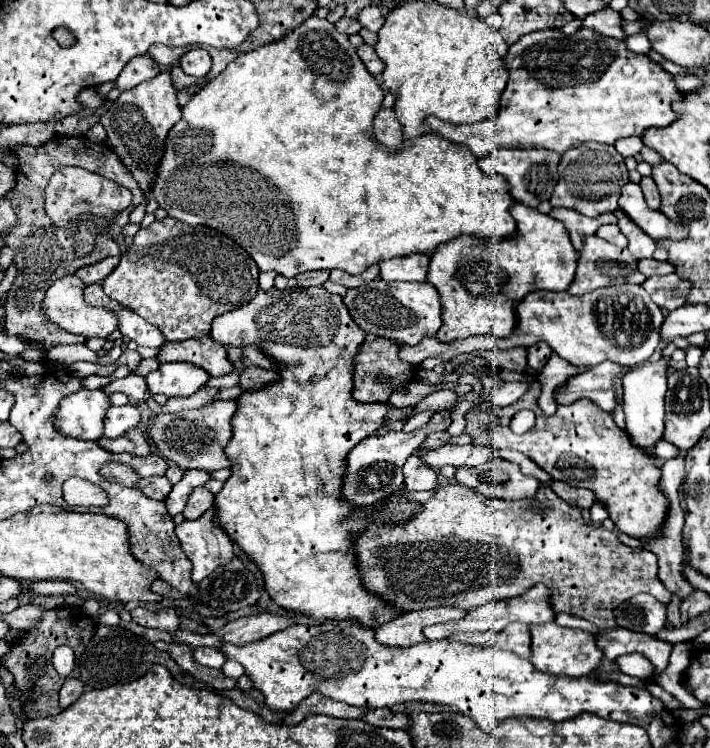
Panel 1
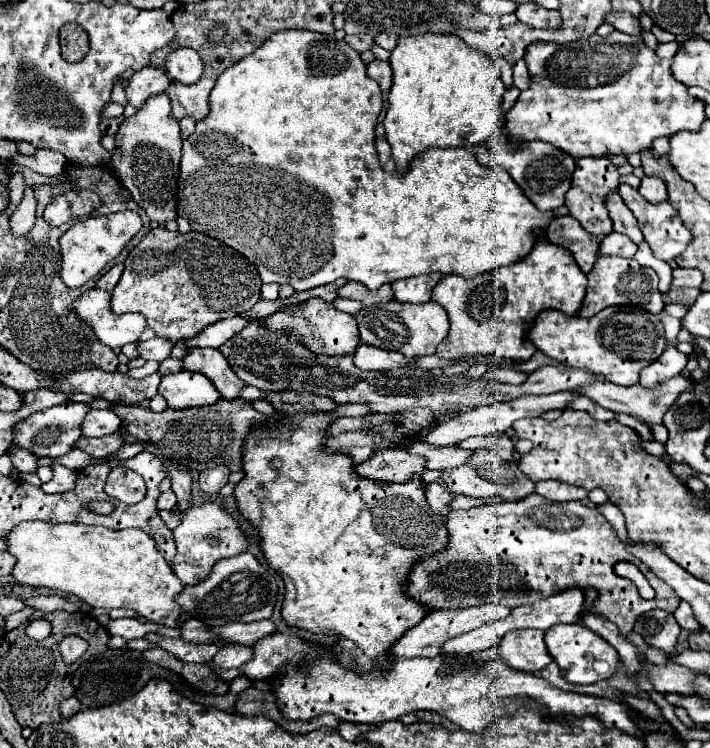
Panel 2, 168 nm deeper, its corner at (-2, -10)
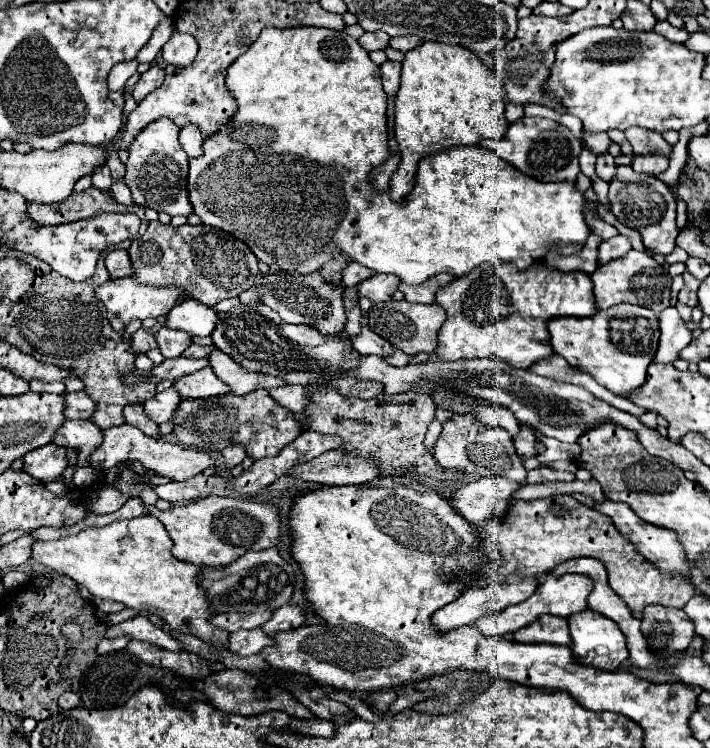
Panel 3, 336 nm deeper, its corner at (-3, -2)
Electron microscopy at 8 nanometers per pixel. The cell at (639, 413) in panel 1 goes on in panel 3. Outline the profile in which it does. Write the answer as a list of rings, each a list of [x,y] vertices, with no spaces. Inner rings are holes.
[[[667,307],[659,317],[659,331],[659,349],[653,361],[673,363],[679,359],[679,351],[691,343],[691,329],[687,329],[675,307]]]

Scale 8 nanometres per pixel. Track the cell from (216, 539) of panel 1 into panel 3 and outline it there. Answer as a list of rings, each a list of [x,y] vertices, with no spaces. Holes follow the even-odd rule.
[[[205,497],[167,511],[159,511],[153,505],[153,511],[147,513],[165,523],[173,539],[173,555],[181,561],[189,561],[201,567],[227,565],[233,563],[233,559],[239,559],[245,551],[263,551],[277,547],[283,535],[279,509],[269,503],[257,503],[247,499]]]

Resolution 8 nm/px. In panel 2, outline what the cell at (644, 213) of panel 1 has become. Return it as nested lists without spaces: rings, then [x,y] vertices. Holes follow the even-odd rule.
[[[620,185],[620,197],[624,199],[624,203],[630,207],[630,211],[634,213],[634,217],[638,219],[638,227],[644,233],[644,239],[648,241],[652,253],[662,259],[662,261],[670,261],[676,259],[678,255],[682,255],[688,247],[688,243],[692,241],[692,231],[688,231],[688,227],[684,227],[682,219],[678,217],[678,211],[670,205],[670,201],[652,205],[648,203],[636,189],[632,189],[630,185]]]

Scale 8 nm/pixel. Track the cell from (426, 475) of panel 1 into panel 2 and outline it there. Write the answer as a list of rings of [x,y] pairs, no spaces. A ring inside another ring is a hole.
[[[428,483],[424,491],[426,491],[426,501],[432,507],[432,511],[446,517],[450,513],[450,509],[446,505],[450,503],[452,493],[448,493],[440,483]]]

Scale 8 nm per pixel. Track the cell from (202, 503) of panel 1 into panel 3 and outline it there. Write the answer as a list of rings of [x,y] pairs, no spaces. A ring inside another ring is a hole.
[[[123,423],[121,427],[111,427],[109,431],[105,431],[105,443],[101,443],[101,447],[97,447],[97,451],[93,451],[93,455],[89,457],[89,463],[97,471],[105,471],[121,461],[127,461],[127,459],[137,459],[143,463],[143,467],[147,467],[163,477],[169,477],[171,481],[185,481],[193,475],[203,473],[207,467],[215,465],[215,459],[211,455],[207,455],[205,451],[171,445],[163,439],[151,439],[141,429],[127,425],[127,423]]]

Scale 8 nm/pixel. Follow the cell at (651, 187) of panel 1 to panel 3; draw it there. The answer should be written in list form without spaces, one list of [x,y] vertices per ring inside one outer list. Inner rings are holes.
[[[635,155],[631,167],[637,173],[651,173],[651,175],[661,175],[669,165],[669,157],[665,155]]]

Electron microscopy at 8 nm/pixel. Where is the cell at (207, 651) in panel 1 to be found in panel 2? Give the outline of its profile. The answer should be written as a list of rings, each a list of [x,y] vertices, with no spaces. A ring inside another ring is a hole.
[[[228,645],[216,653],[216,657],[212,659],[212,667],[214,669],[232,669],[232,667],[240,667],[242,663],[246,663],[250,659],[252,659],[252,647]]]

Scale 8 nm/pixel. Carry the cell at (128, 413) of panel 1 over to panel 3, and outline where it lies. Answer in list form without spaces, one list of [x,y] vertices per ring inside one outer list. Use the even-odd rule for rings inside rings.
[[[65,391],[65,415],[67,419],[89,419],[95,413],[95,403],[85,391]]]

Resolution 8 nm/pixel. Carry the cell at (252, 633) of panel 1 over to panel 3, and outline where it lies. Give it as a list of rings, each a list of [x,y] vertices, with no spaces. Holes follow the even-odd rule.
[[[137,615],[133,619],[127,619],[123,623],[117,623],[117,625],[111,625],[105,633],[107,639],[113,639],[113,637],[131,637],[131,639],[139,639],[139,641],[147,641],[147,643],[153,643],[161,649],[169,649],[169,651],[181,651],[181,645],[179,641],[175,641],[167,631],[155,627],[147,617],[143,615]]]

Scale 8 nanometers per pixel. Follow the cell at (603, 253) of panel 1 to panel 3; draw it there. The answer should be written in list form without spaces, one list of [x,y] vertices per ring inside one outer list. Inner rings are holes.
[[[631,249],[621,259],[601,265],[591,275],[591,279],[595,283],[597,307],[601,307],[601,309],[609,309],[619,303],[635,303],[635,305],[643,305],[659,315],[665,307],[671,305],[671,281],[673,281],[671,275],[653,257],[649,257],[647,253],[635,251],[635,249]]]

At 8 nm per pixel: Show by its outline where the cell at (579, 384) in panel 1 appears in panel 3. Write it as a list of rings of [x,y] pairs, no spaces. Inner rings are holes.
[[[477,407],[473,413],[469,413],[471,417],[475,417],[477,421],[481,421],[483,425],[491,425],[491,427],[503,427],[512,436],[519,432],[520,425],[513,413],[507,407]]]

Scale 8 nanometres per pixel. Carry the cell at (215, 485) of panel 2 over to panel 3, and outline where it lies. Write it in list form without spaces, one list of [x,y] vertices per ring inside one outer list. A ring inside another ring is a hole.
[[[241,445],[225,447],[225,449],[223,449],[223,459],[225,459],[227,469],[231,469],[231,467],[239,465],[239,463],[245,459],[245,447],[241,447]]]

